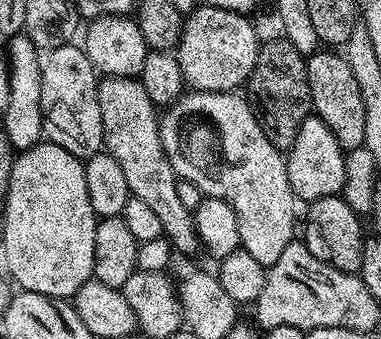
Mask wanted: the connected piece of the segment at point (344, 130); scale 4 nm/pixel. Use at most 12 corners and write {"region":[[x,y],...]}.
{"region":[[346,56],[307,57],[314,116],[344,151],[364,146],[365,99]]}

